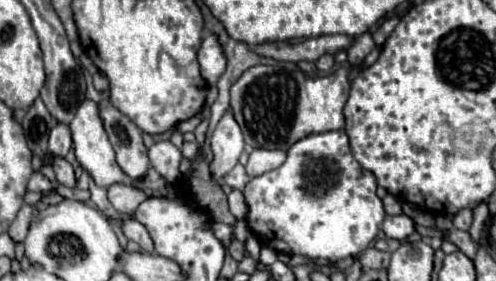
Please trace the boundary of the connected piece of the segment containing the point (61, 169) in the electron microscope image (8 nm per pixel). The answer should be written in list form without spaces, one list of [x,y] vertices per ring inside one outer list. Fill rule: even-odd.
[[[53,156],[53,170],[55,170],[55,176],[57,176],[57,182],[59,182],[59,184],[69,186],[69,188],[75,186],[73,166],[71,166],[65,158],[61,158],[61,156]]]

